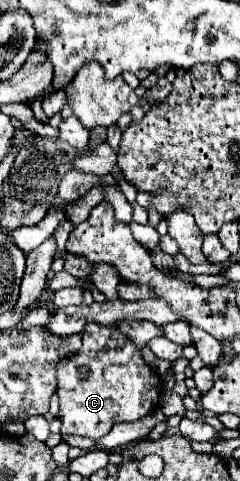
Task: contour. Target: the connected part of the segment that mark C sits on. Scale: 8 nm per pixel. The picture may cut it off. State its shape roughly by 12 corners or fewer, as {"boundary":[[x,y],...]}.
{"boundary":[[89,324],[57,368],[61,434],[99,440],[161,404],[161,376]]}

